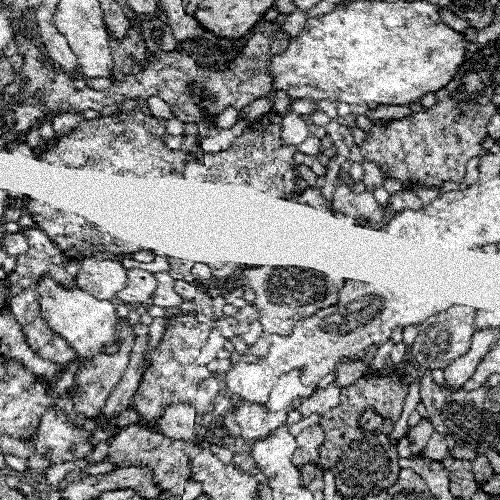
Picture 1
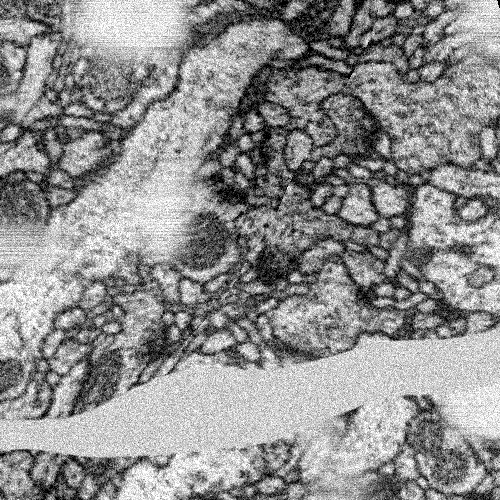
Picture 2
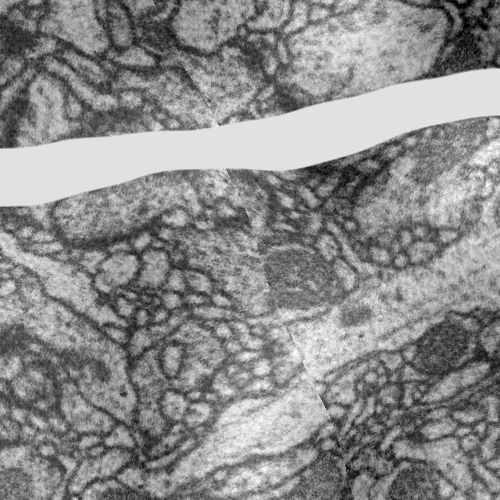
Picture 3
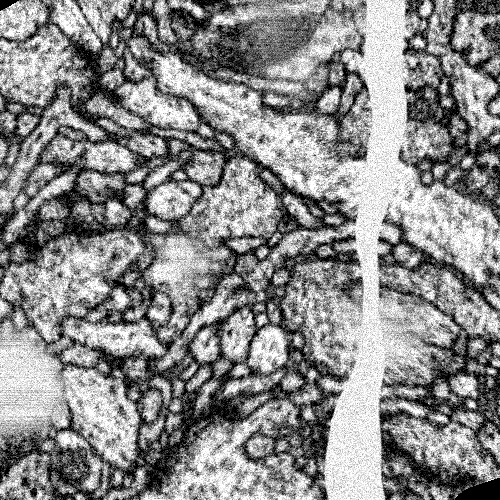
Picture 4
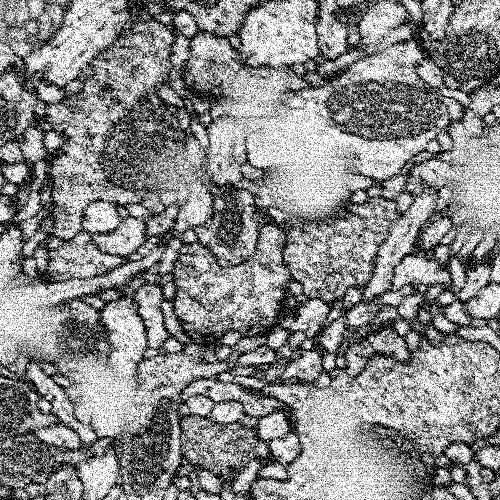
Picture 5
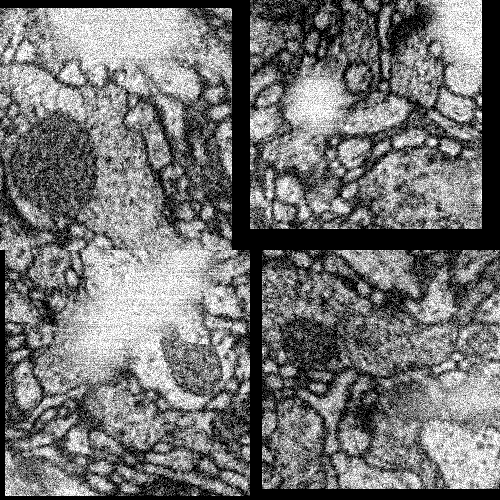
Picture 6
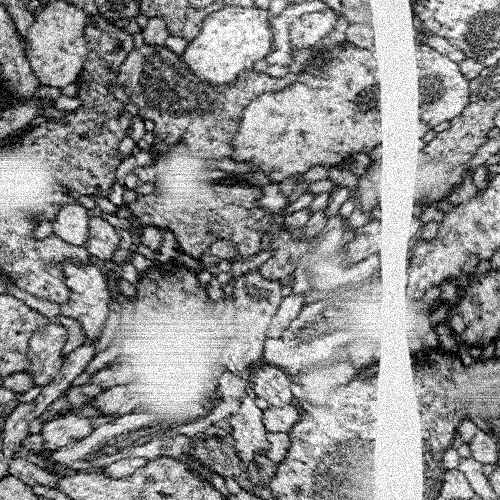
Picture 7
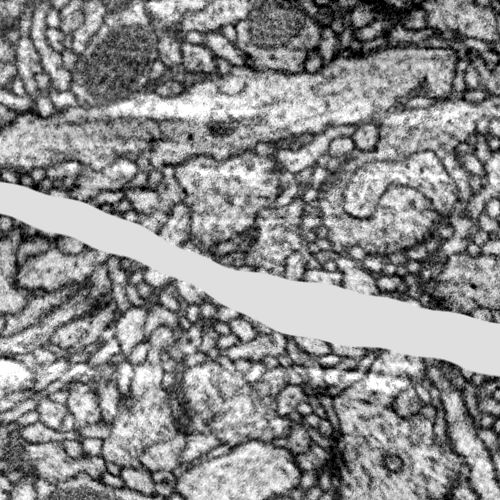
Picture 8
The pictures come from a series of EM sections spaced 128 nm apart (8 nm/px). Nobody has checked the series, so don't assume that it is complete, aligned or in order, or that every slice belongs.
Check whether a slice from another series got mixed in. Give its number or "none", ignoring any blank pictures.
none

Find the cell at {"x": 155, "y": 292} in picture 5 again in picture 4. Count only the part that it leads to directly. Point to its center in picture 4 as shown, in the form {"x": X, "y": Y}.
{"x": 405, "y": 254}

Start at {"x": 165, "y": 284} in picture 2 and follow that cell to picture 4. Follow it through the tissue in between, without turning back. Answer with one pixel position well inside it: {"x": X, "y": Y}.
{"x": 171, "y": 200}

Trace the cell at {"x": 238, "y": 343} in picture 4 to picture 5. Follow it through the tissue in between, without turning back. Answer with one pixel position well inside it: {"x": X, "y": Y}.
{"x": 124, "y": 242}

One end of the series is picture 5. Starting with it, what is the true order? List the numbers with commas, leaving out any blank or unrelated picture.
5, 6, 7, 1, 3, 2, 8, 4

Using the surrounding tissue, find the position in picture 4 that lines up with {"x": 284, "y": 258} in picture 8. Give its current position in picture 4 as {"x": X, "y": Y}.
{"x": 241, "y": 285}

